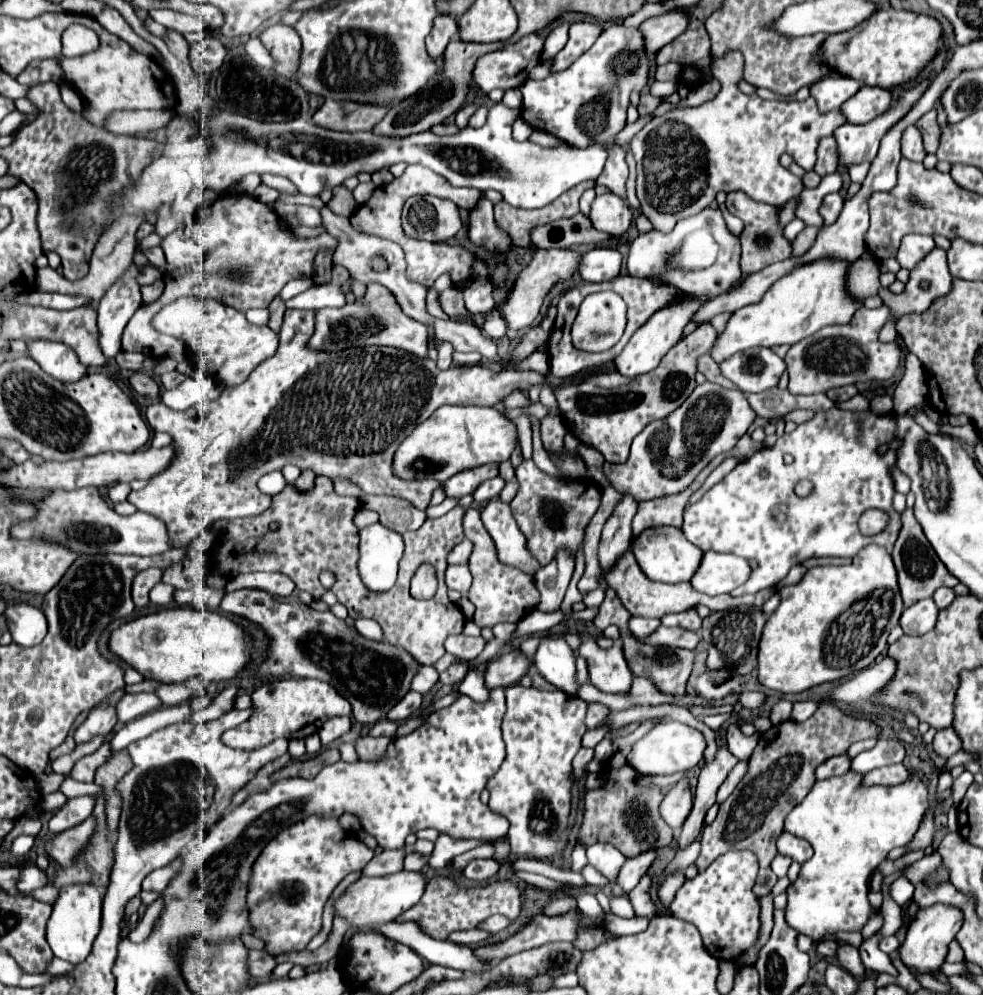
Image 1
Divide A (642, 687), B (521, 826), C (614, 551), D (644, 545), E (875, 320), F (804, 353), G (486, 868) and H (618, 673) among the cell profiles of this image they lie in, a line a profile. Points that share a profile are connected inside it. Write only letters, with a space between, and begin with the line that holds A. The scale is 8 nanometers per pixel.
A
B
C
D
E F
G
H

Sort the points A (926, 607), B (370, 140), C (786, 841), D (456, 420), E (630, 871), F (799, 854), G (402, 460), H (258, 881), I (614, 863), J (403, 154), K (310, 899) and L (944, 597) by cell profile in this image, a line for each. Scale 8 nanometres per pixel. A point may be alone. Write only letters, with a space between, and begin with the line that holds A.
A
B J
C F
D G
E
H K
I
L

